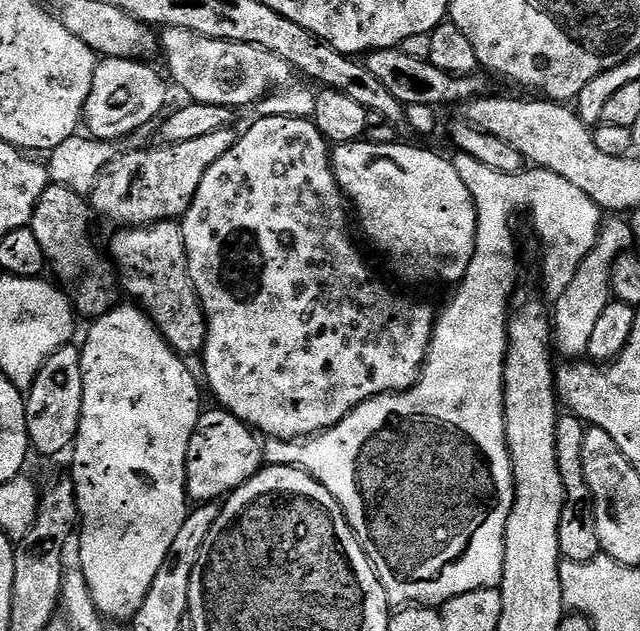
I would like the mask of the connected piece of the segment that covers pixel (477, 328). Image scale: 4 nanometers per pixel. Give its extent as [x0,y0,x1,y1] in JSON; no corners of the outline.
[263,155,603,606]

